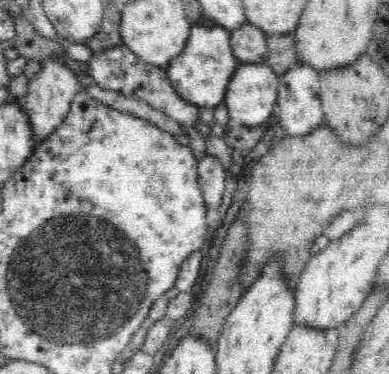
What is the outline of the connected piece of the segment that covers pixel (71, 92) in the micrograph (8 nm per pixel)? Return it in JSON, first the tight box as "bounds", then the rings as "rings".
{"bounds":[24,54,81,143],"rings":[[[61,54],[57,57],[41,59],[40,66],[42,66],[41,70],[28,79],[24,108],[25,113],[29,115],[36,143],[47,138],[48,134],[51,134],[65,120],[73,97],[81,91],[77,74],[61,61]]]}

